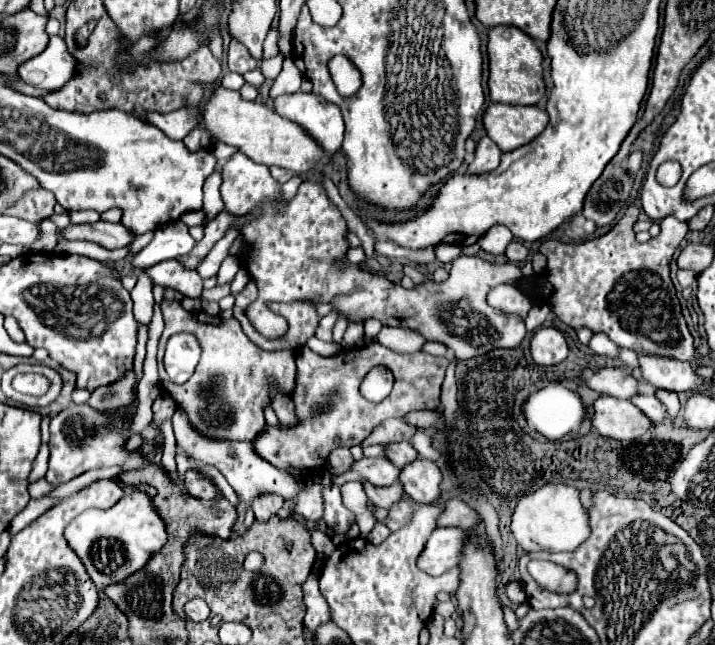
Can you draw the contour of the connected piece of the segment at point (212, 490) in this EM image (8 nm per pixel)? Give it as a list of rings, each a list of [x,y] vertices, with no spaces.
[[[189,470],[189,472],[185,474],[185,490],[187,490],[187,494],[191,494],[193,498],[209,500],[209,502],[217,502],[217,498],[221,496],[219,488],[217,488],[209,478],[205,478],[203,474],[193,472],[193,470]]]

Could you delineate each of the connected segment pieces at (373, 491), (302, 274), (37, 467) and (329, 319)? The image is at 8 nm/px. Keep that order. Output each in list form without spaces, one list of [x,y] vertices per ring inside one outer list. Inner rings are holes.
[[[363,482],[365,486],[365,492],[367,496],[379,506],[379,508],[385,508],[389,510],[395,502],[403,500],[405,498],[405,492],[403,492],[403,486],[397,482],[395,486],[389,486],[389,488],[375,488],[375,486],[367,486],[367,482]]]
[[[301,182],[297,196],[287,208],[277,210],[275,206],[267,206],[259,222],[247,222],[247,226],[243,226],[243,234],[249,242],[249,250],[241,260],[249,276],[255,278],[259,300],[263,302],[333,302],[333,306],[353,322],[379,318],[385,326],[415,330],[427,340],[449,346],[459,360],[483,356],[495,348],[517,348],[525,338],[525,324],[519,316],[495,310],[485,302],[491,288],[521,276],[519,264],[497,264],[479,256],[461,254],[453,260],[447,282],[435,284],[429,280],[423,286],[405,290],[401,284],[393,284],[385,276],[363,272],[345,260],[349,248],[345,240],[347,224],[319,182]],[[337,258],[345,262],[343,270],[335,268]]]
[[[43,444],[41,450],[39,450],[39,454],[37,454],[37,458],[35,458],[35,462],[33,462],[33,470],[29,474],[29,482],[35,482],[35,480],[39,480],[39,478],[45,476],[45,472],[47,472],[47,460],[49,460],[49,448]]]
[[[331,310],[321,322],[319,322],[319,328],[317,328],[317,332],[315,332],[315,336],[317,338],[323,338],[325,342],[331,342],[333,338],[331,338],[331,330],[333,330],[333,326],[335,326],[335,322],[339,320],[339,312],[337,310]]]

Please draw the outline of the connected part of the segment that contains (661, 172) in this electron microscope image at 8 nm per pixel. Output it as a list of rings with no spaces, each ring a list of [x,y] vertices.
[[[667,161],[661,164],[657,170],[657,181],[667,187],[673,187],[681,177],[681,166],[678,162]]]

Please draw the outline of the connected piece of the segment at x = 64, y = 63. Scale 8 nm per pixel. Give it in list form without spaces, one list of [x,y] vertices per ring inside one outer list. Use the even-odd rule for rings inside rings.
[[[51,36],[49,46],[41,54],[19,64],[17,76],[39,90],[55,90],[69,82],[75,70],[77,62],[67,52],[65,40],[61,36]]]

